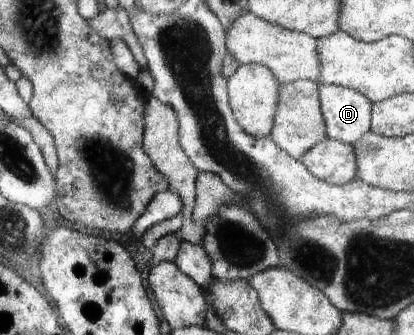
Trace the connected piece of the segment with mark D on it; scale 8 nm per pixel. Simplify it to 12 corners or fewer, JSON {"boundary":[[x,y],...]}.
{"boundary":[[320,84],[327,138],[354,145],[371,130],[373,102]]}

